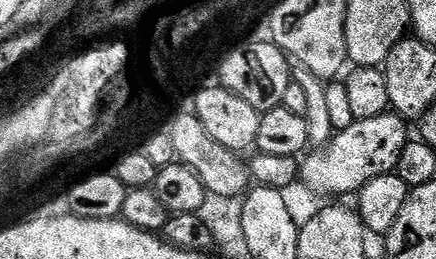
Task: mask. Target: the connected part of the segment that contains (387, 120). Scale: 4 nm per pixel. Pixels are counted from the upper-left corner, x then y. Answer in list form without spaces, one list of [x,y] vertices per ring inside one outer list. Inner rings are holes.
[[[397,113],[355,119],[348,129],[338,131],[325,149],[307,154],[300,163],[300,179],[322,195],[358,193],[374,178],[397,172],[406,144],[412,139],[407,120]]]

